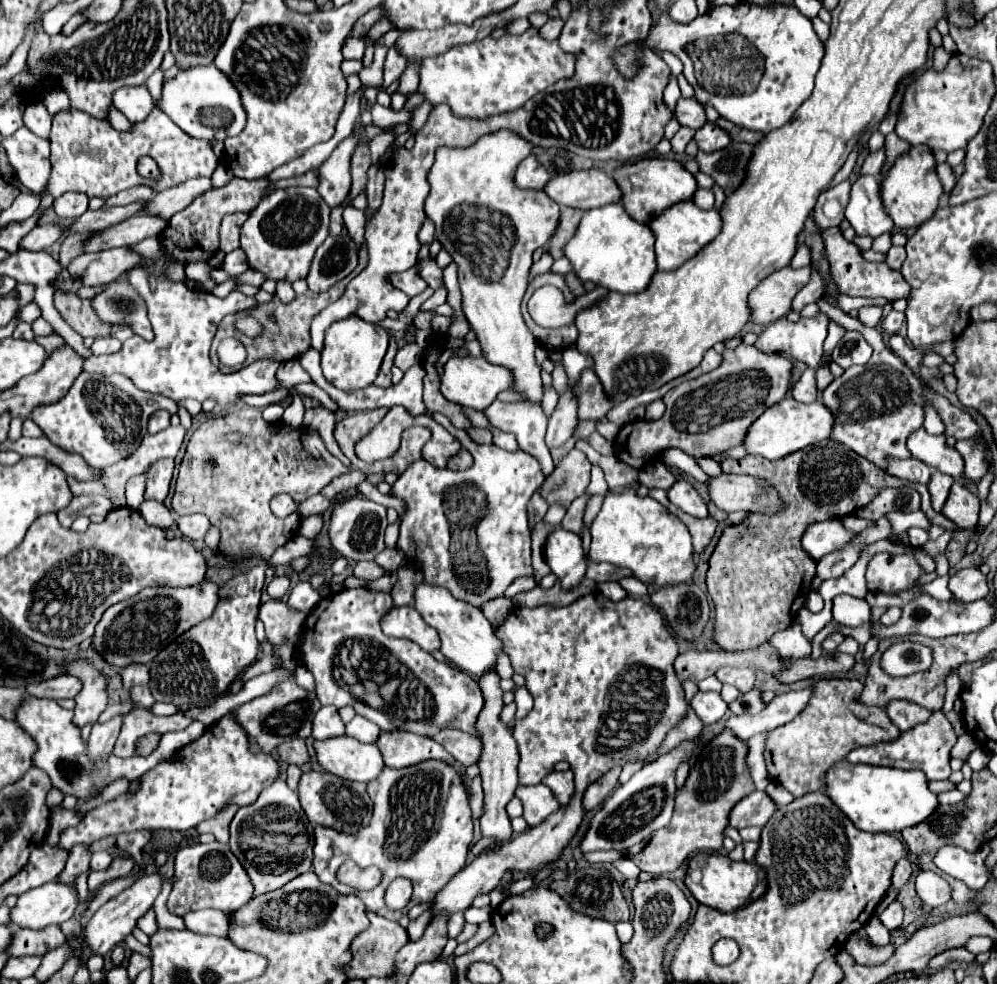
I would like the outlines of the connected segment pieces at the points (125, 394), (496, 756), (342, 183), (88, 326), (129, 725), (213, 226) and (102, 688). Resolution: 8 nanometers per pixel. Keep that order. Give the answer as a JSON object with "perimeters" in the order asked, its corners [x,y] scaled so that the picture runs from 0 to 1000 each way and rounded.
{"perimeters":[[[[83,377],[59,410],[35,414],[35,418],[31,418],[31,426],[53,452],[67,460],[81,462],[91,475],[109,475],[137,456],[139,448],[147,440],[147,426],[157,416],[174,416],[176,420],[180,414],[172,405],[139,397],[131,385],[125,385],[123,381],[103,383]]],[[[494,682],[490,686],[484,686],[480,690],[480,698],[486,708],[486,718],[478,733],[478,741],[482,745],[480,751],[484,755],[484,767],[480,773],[480,782],[482,782],[482,792],[484,792],[484,804],[486,804],[486,828],[482,830],[482,847],[494,849],[501,855],[505,855],[515,849],[513,832],[511,832],[507,820],[517,810],[517,802],[521,800],[521,792],[519,792],[521,765],[519,765],[519,755],[513,747],[513,741],[501,731],[501,725],[505,721],[505,710],[503,710],[505,702],[501,700],[501,686]]],[[[350,137],[328,162],[328,166],[324,166],[320,170],[320,190],[318,194],[324,198],[326,206],[336,212],[342,210],[348,204],[350,192],[352,192],[352,176],[350,176],[350,164],[352,164],[352,155],[356,151],[356,147],[364,141],[362,139],[354,139]]],[[[55,298],[55,312],[61,318],[61,322],[67,326],[71,334],[75,334],[81,342],[109,342],[111,332],[95,320],[91,314],[91,306],[77,304],[77,300],[61,300]]],[[[147,696],[131,698],[129,706],[131,706],[133,721],[125,727],[121,747],[119,747],[119,751],[115,755],[115,761],[113,761],[113,765],[119,767],[119,769],[137,767],[135,765],[137,763],[137,753],[143,747],[149,747],[149,745],[163,747],[168,743],[180,743],[180,741],[186,741],[188,737],[194,734],[192,730],[184,727],[184,725],[176,725],[176,727],[170,727],[170,729],[155,727],[151,723],[155,710],[153,710]]],[[[236,180],[226,190],[214,192],[208,198],[198,200],[190,210],[176,216],[170,225],[170,231],[161,237],[159,249],[161,249],[163,259],[157,263],[141,259],[141,265],[137,267],[137,271],[141,271],[147,277],[147,282],[153,279],[155,284],[163,284],[165,271],[172,267],[188,269],[192,265],[212,263],[212,259],[216,259],[216,255],[220,253],[220,229],[222,229],[224,218],[238,216],[238,214],[248,214],[248,216],[254,214],[262,206],[262,202],[266,202],[272,196],[272,190],[274,190],[274,186],[268,180],[262,180],[256,184]]],[[[73,670],[73,672],[67,672],[69,674],[69,686],[75,686],[81,694],[83,694],[83,700],[79,702],[79,706],[75,706],[75,729],[73,729],[73,733],[75,733],[75,737],[77,739],[83,739],[83,737],[87,737],[87,735],[95,735],[97,733],[97,729],[105,723],[105,718],[107,718],[107,712],[109,712],[109,706],[107,706],[107,690],[105,690],[105,686],[95,678],[95,676],[91,676],[91,674],[87,674],[85,670]]]]}

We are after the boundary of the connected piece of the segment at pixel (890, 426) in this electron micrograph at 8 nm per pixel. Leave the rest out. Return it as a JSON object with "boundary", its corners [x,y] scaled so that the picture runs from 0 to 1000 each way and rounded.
{"boundary":[[[821,304],[819,310],[834,326],[842,328],[848,334],[858,334],[866,338],[870,349],[878,355],[870,371],[852,373],[844,383],[836,385],[834,391],[825,397],[823,408],[831,414],[834,422],[838,422],[838,436],[834,438],[834,444],[838,444],[842,450],[862,460],[864,464],[868,464],[870,468],[878,471],[882,477],[890,477],[894,466],[914,466],[914,460],[908,454],[908,450],[916,438],[926,434],[926,426],[928,426],[926,412],[928,410],[936,412],[936,416],[944,424],[948,432],[948,442],[956,442],[958,446],[974,446],[976,442],[982,440],[982,434],[974,426],[974,422],[954,412],[946,401],[926,391],[924,385],[918,383],[916,377],[908,371],[908,367],[900,363],[886,349],[884,338],[880,334],[866,332],[860,324],[852,322],[844,314],[838,314],[827,304]]]}

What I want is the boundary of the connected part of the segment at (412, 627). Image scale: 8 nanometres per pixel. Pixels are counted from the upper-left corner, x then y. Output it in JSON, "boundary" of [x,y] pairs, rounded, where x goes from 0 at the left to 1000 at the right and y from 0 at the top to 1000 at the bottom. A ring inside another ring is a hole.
{"boundary":[[[394,615],[388,625],[382,629],[384,643],[390,647],[406,647],[416,651],[428,664],[442,658],[438,641],[424,631],[424,627],[414,617],[398,617]]]}

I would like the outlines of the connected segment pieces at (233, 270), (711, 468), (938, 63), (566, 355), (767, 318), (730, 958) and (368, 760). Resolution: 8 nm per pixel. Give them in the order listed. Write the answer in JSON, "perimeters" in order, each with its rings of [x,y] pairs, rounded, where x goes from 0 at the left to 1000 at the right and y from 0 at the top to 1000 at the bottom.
{"perimeters":[[[[236,253],[232,257],[226,259],[226,275],[232,279],[232,282],[238,282],[242,279],[244,275],[248,275],[248,265],[246,265],[246,257],[242,253]]],[[[703,464],[703,466],[697,466],[697,471],[709,481],[709,483],[719,483],[723,481],[723,475],[719,468],[715,468],[713,464]]],[[[938,48],[938,52],[936,52],[936,68],[938,68],[940,72],[944,72],[944,70],[950,66],[952,58],[954,58],[954,56],[952,56],[946,48]]],[[[575,351],[569,353],[565,357],[565,373],[569,377],[569,383],[571,383],[571,391],[577,389],[577,385],[583,381],[585,375],[591,375],[595,373],[595,365],[587,359],[581,359]]],[[[785,271],[777,277],[773,277],[769,284],[757,292],[751,300],[751,310],[753,310],[753,328],[759,330],[771,330],[785,320],[793,316],[793,306],[797,298],[811,286],[813,282],[813,271],[803,271],[803,273],[793,273]]],[[[721,954],[715,960],[715,977],[721,981],[731,981],[741,973],[741,962],[735,954]]],[[[348,747],[316,753],[316,763],[326,784],[350,794],[370,796],[386,779],[376,755],[360,755]]]]}

